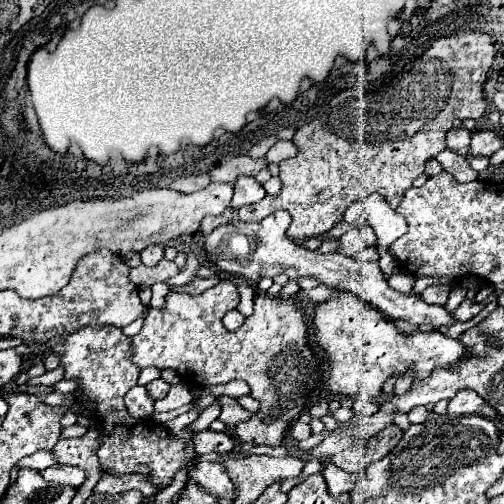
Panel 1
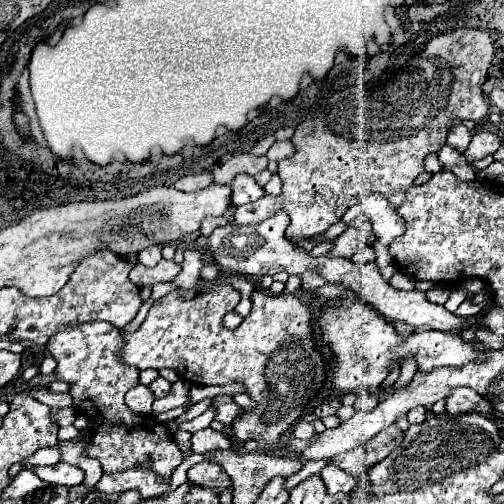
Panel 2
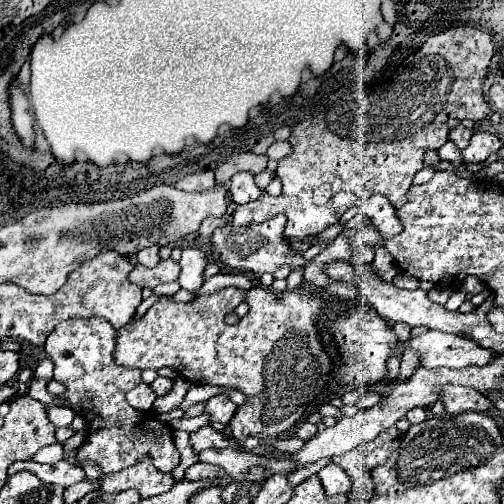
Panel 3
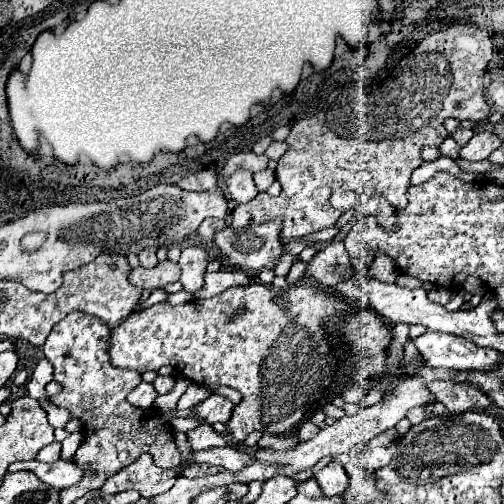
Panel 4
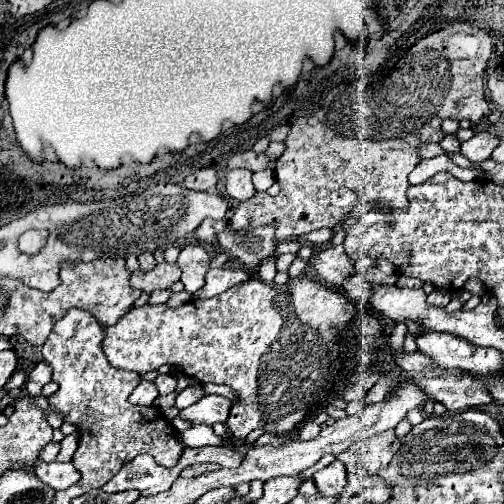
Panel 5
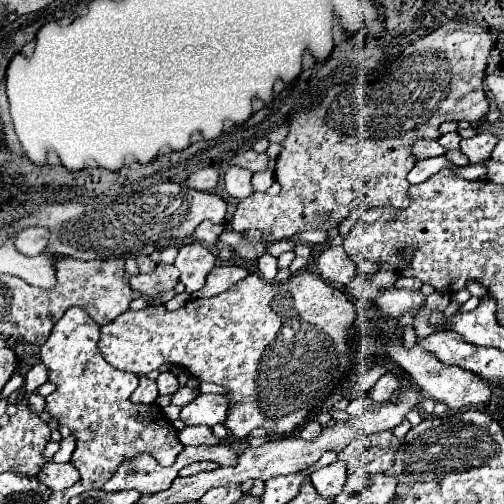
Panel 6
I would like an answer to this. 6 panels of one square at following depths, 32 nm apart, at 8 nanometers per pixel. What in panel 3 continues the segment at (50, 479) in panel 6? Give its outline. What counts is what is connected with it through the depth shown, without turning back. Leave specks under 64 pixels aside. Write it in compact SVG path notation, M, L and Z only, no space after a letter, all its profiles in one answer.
M32 460L17 461L9 466L7 473L10 476L22 470L30 470L42 482L62 486L62 488L68 488L68 486L72 486L84 478L84 470L78 468L76 464L66 462L66 460L60 460L56 464L38 464Z

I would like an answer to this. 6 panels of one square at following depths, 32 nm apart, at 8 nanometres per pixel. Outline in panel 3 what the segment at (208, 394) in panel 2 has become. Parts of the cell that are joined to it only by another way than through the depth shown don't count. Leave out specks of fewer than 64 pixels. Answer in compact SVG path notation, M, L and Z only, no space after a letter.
M192 384L192 386L188 388L188 392L186 392L186 396L184 396L180 408L182 408L182 410L188 410L190 406L200 404L200 402L208 400L210 396L220 394L220 390L226 390L226 388L220 388L220 386L200 386L200 384L196 386L196 384Z

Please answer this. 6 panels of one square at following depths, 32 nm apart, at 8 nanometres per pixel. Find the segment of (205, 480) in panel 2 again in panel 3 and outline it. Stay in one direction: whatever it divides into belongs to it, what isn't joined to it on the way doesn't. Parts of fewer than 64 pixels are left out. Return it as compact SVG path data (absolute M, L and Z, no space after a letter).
M196 462L194 466L190 466L188 470L186 470L186 478L188 480L200 480L200 478L214 478L214 476L224 476L226 472L222 470L222 468L216 468L214 464L200 464L200 462Z

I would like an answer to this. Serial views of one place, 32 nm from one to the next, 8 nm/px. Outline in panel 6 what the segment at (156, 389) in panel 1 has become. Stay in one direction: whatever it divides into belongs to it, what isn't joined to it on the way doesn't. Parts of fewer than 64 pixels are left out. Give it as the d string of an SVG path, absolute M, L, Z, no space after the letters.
M162 372L156 380L160 394L174 394L178 390L178 378L172 372Z

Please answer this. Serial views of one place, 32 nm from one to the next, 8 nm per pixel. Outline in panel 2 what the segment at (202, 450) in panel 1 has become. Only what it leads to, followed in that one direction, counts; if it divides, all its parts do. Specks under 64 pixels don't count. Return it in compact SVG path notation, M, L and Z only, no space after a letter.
M204 428L192 434L192 452L204 454L210 450L226 450L230 448L232 442L226 438L226 434L216 432L212 428Z

